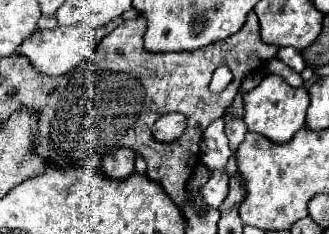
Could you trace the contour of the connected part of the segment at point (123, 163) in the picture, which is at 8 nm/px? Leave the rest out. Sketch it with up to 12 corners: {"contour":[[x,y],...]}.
{"contour":[[121,147],[101,159],[101,169],[111,179],[133,173],[135,153]]}

